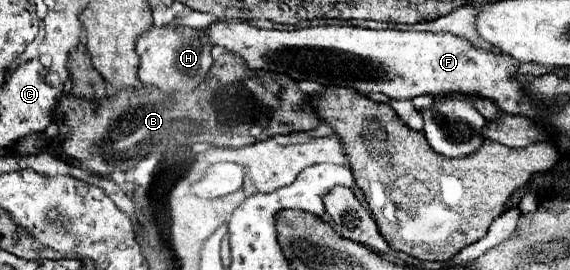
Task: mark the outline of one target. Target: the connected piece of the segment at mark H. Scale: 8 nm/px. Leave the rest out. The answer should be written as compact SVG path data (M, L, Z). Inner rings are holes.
M151 25L145 33L141 33L137 37L137 55L141 59L139 63L139 81L143 85L155 85L163 91L191 91L195 89L207 75L207 71L211 69L211 49L213 45L209 43L205 31L201 29L193 29L193 27L179 27L179 25L165 25L165 27L155 27Z

